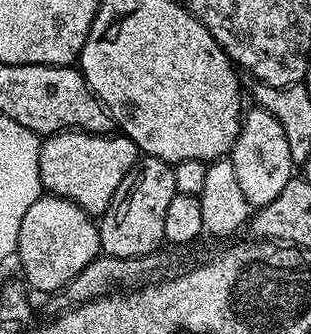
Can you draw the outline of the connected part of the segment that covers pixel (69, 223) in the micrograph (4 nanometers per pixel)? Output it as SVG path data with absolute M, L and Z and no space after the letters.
M44 193L24 213L24 221L20 221L20 241L16 252L16 260L22 266L21 278L31 292L58 291L61 292L77 275L82 272L93 259L99 258L100 245L99 224L80 205L68 201L59 195Z

